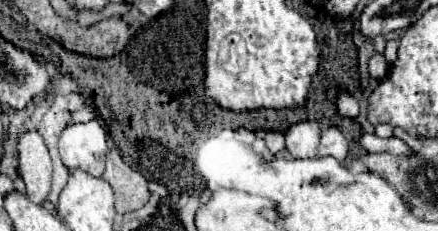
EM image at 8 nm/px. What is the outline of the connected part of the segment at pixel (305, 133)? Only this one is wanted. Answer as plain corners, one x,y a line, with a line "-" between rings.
299,122
285,132
287,150
293,158
315,158
319,146
319,124

